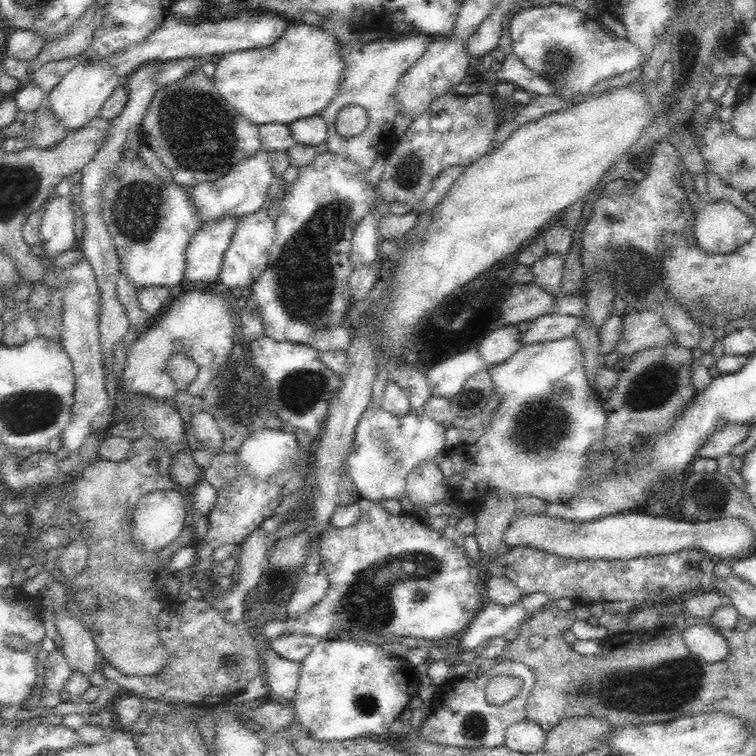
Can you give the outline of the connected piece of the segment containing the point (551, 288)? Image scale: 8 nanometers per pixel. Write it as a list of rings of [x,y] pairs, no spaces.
[[[548,253],[540,258],[531,268],[534,274],[533,282],[542,291],[554,296],[560,294],[562,289],[562,277],[564,255]]]

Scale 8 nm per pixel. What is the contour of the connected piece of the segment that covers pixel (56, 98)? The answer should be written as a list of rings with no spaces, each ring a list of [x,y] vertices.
[[[87,59],[86,64],[83,62],[76,64],[52,88],[52,92],[49,94],[49,110],[56,117],[57,122],[64,126],[65,130],[78,130],[99,115],[100,108],[114,92],[120,80],[120,76],[116,76],[109,66],[101,64],[99,60]]]

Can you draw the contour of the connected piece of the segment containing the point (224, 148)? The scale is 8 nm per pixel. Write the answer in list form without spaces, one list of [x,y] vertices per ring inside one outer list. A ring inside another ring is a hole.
[[[199,67],[182,79],[157,89],[142,119],[140,129],[142,134],[147,136],[146,144],[157,154],[164,166],[172,171],[173,182],[185,187],[200,181],[212,182],[239,160],[252,157],[262,150],[259,127],[240,116],[236,109],[218,94],[213,80],[204,75]]]

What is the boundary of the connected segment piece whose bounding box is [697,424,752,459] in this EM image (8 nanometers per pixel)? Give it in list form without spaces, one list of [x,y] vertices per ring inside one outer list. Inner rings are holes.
[[[728,424],[716,430],[698,450],[697,457],[717,459],[724,454],[732,452],[736,444],[746,440],[748,431],[752,428],[751,424]]]

